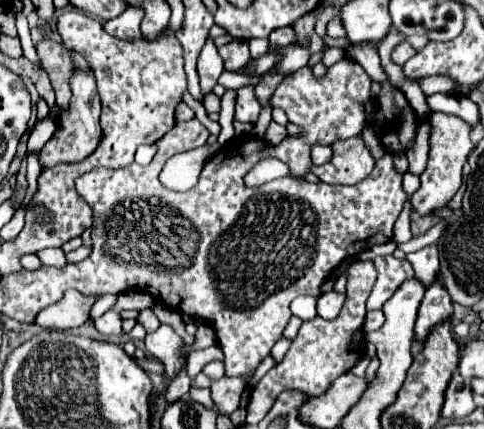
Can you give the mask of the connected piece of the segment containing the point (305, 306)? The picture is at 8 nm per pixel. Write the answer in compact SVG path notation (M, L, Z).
M299 296L291 302L291 312L301 320L313 320L317 316L315 300L315 296Z

